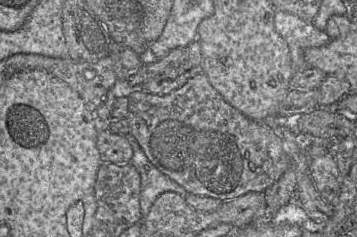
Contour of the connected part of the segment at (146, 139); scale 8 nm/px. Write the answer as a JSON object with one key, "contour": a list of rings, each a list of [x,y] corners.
{"contour":[[[205,74],[191,78],[182,88],[169,95],[135,92],[129,96],[126,117],[131,135],[143,149],[148,160],[164,175],[188,192],[214,198],[232,200],[249,192],[265,190],[292,167],[282,139],[269,122],[256,121],[230,105],[212,86]]]}

